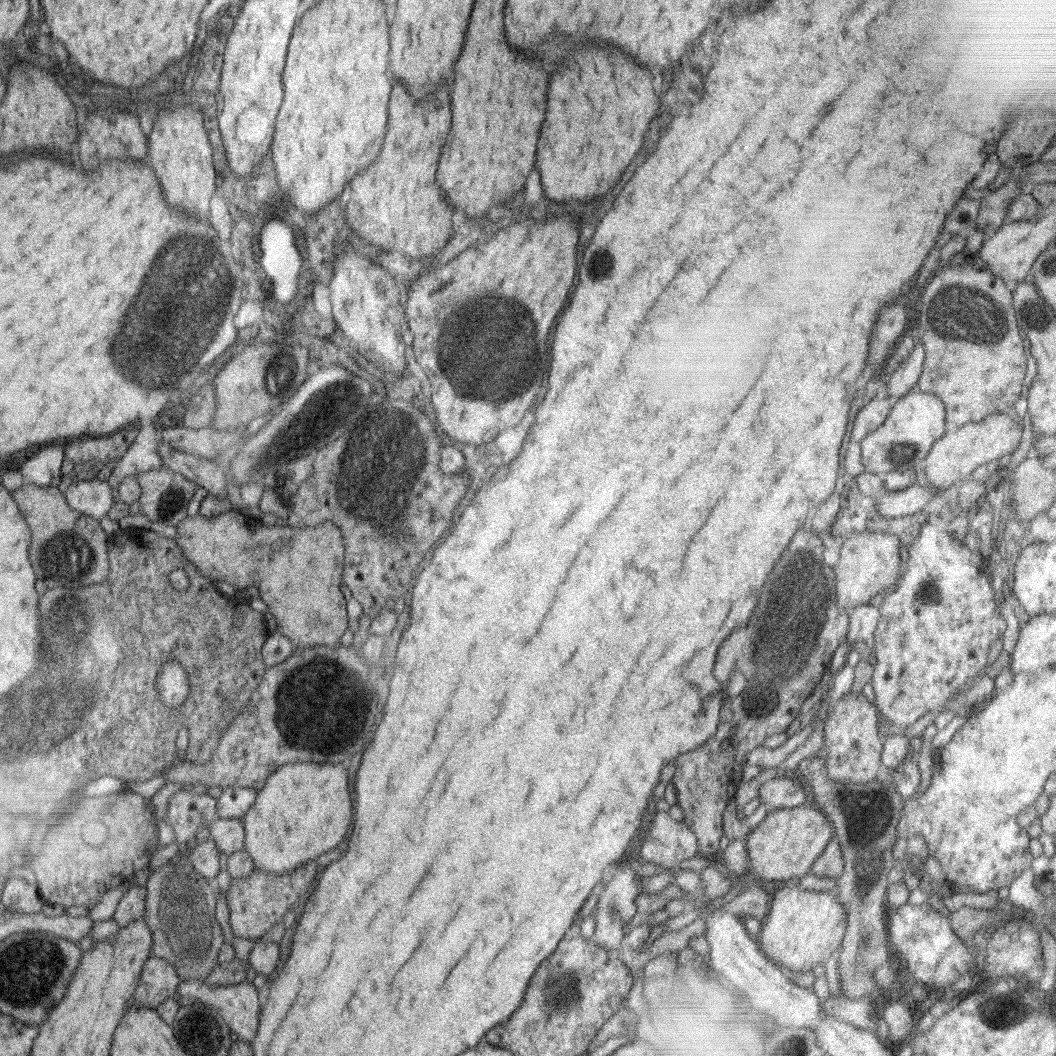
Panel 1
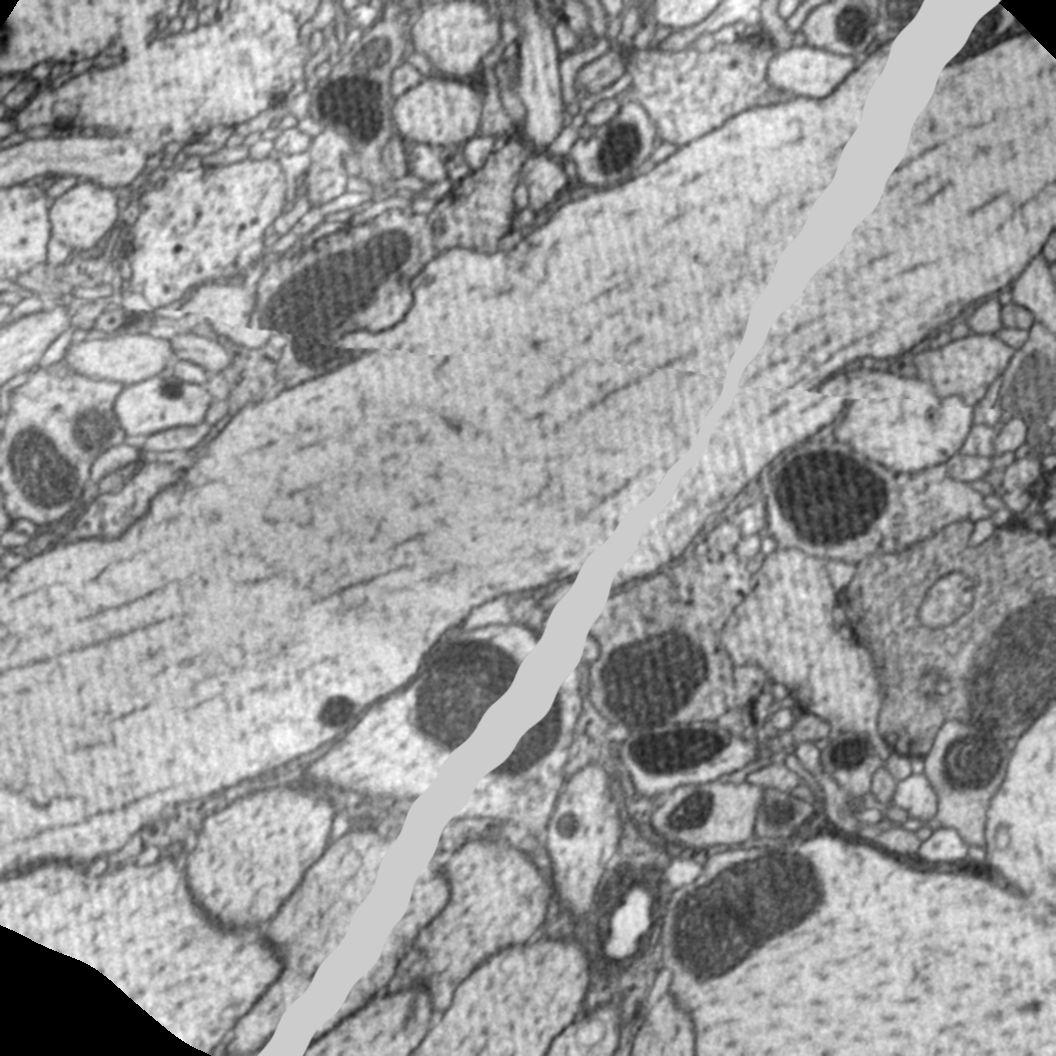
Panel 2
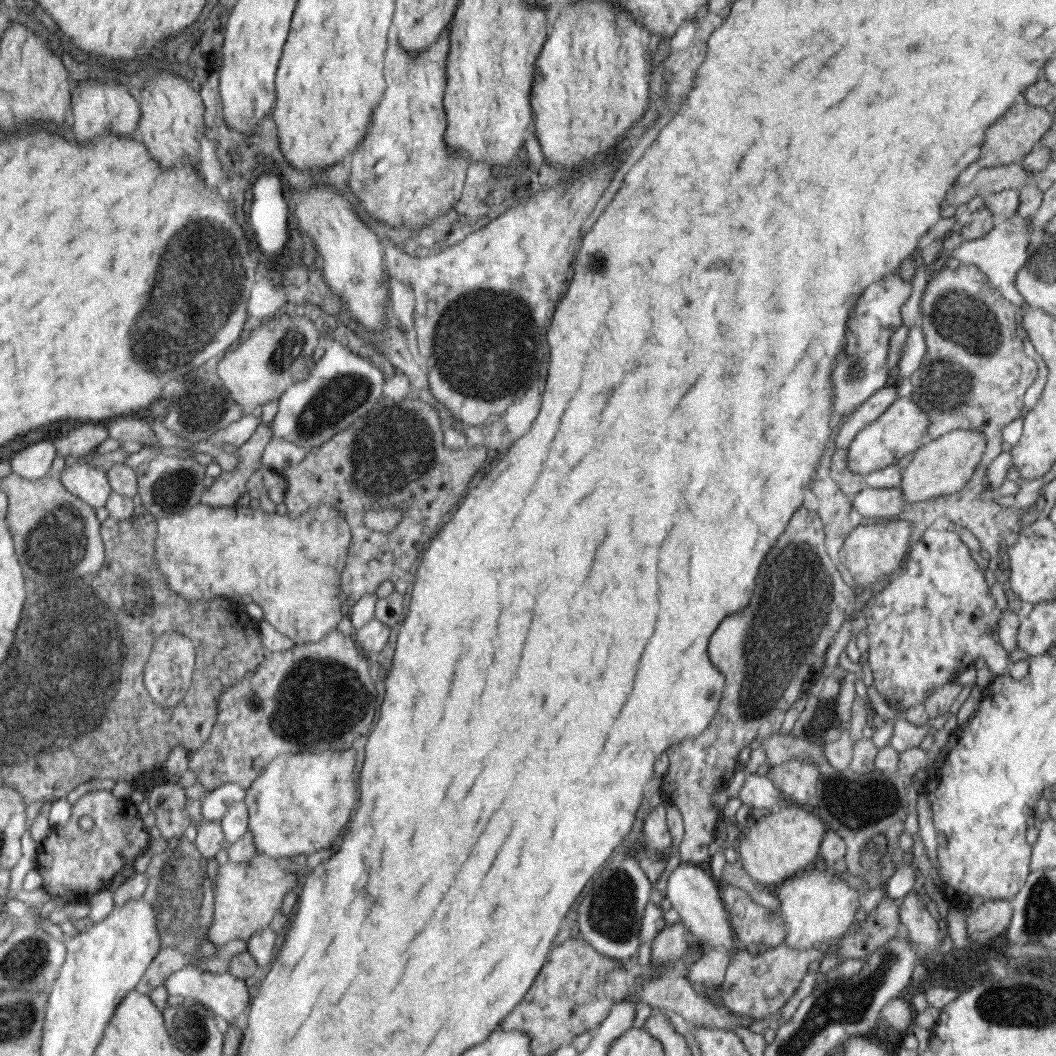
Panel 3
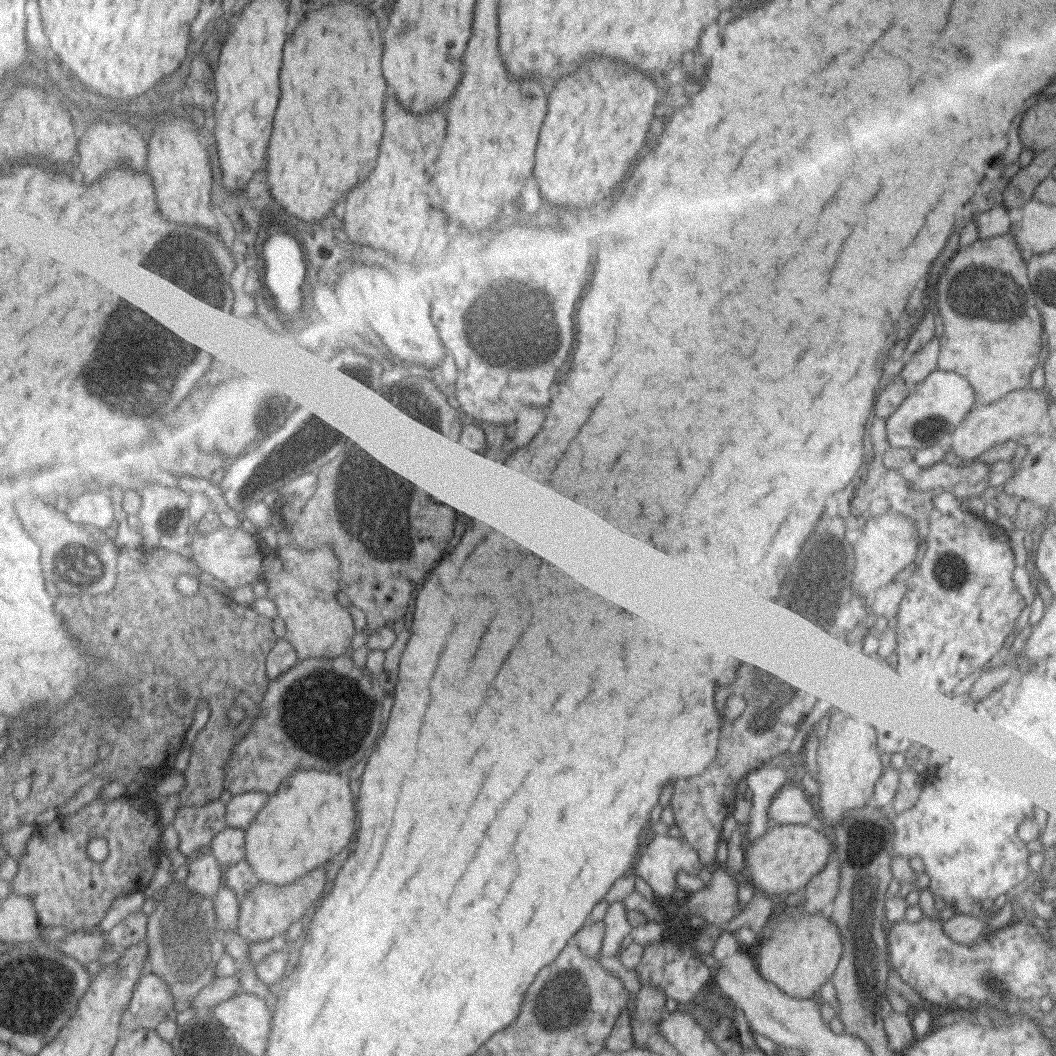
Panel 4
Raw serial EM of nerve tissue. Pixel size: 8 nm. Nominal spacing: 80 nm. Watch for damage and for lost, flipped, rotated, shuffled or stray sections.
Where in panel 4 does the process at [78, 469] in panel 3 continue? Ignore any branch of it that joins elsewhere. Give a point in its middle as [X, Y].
[93, 509]

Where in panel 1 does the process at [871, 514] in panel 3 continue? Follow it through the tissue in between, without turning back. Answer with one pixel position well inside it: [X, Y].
[899, 504]

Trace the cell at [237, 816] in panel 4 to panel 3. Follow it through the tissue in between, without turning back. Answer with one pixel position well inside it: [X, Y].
[216, 804]

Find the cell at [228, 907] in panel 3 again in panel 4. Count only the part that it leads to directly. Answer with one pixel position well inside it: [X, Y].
[266, 911]

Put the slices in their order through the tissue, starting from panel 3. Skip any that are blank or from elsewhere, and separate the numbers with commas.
3, 2, 1, 4

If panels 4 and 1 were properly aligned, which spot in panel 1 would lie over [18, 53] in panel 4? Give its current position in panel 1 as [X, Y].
[24, 55]

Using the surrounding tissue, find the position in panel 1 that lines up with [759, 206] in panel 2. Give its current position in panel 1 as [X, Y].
[463, 929]

